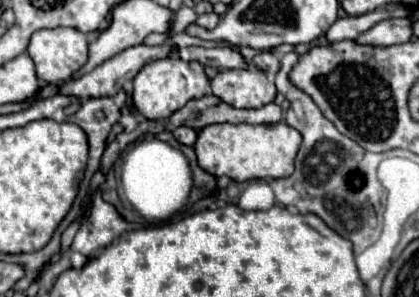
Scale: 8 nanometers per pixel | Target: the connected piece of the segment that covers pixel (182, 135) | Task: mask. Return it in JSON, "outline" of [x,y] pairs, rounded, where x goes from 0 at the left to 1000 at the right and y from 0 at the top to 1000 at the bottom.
{"outline":[[[422,428],[422,434],[413,434],[413,455],[437,488],[461,488],[465,468],[470,468],[465,434],[456,434],[456,428]]]}

